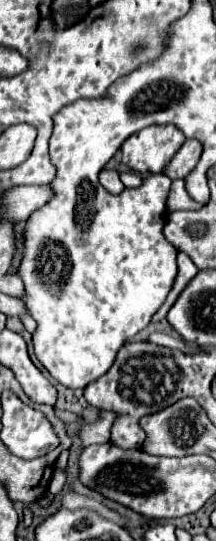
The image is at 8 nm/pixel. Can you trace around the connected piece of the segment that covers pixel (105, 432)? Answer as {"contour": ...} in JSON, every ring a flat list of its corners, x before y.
{"contour":[[99,411,99,419,95,423,85,425,77,431,83,447,93,445,93,443,107,443,115,419,117,419,115,411]]}

